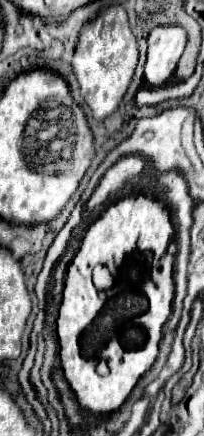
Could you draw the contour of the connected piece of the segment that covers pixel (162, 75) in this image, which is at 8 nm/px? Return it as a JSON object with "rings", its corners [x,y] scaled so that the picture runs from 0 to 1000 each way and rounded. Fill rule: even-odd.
{"rings":[[[819,55],[760,60],[721,87],[721,147],[711,147],[711,188],[730,197],[799,197],[858,165],[858,151],[907,115],[917,78],[897,60]]]}

